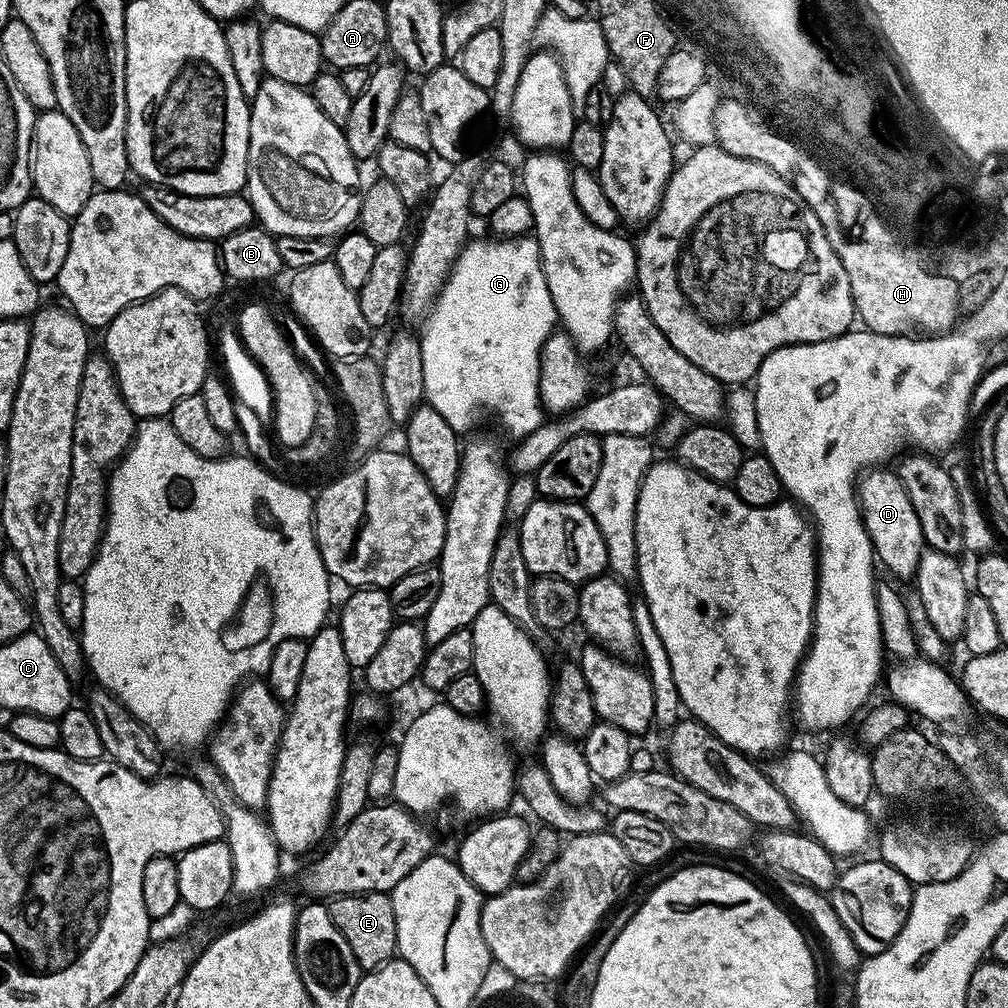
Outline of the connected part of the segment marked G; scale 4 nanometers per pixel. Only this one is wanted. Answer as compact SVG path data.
M525 234L513 236L511 238L491 238L492 240L469 239L464 247L456 253L456 259L452 262L452 272L448 279L444 281L440 291L437 292L435 301L423 321L424 332L419 333L420 349L422 350L422 374L424 375L424 400L458 434L464 434L467 428L472 428L480 420L483 412L493 412L500 419L500 424L512 435L512 438L523 438L529 436L546 419L543 405L540 403L539 378L540 378L540 355L544 349L544 344L554 334L552 327L557 327L558 317L556 307L550 298L550 290L546 286L546 274L542 270L540 261L540 247L535 235Z

